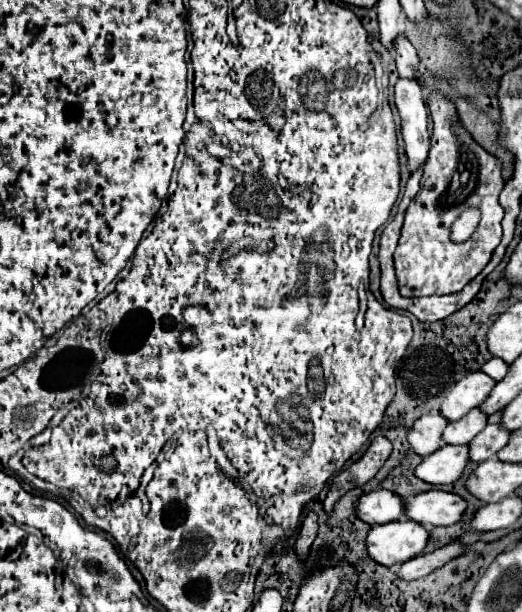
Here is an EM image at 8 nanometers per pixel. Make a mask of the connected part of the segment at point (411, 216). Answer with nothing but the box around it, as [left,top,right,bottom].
[395,91,505,297]

